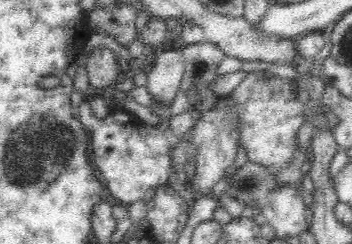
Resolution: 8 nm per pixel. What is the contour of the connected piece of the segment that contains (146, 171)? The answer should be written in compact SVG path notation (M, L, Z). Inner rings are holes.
M179 91L170 105L170 113L160 117L159 123L149 125L135 115L121 109L110 113L104 119L96 117L90 102L84 99L78 109L78 118L89 135L89 158L97 175L105 181L105 188L118 204L129 206L142 200L154 187L166 185L171 174L169 153L177 141L171 130L171 119L184 115L192 105L188 94Z

